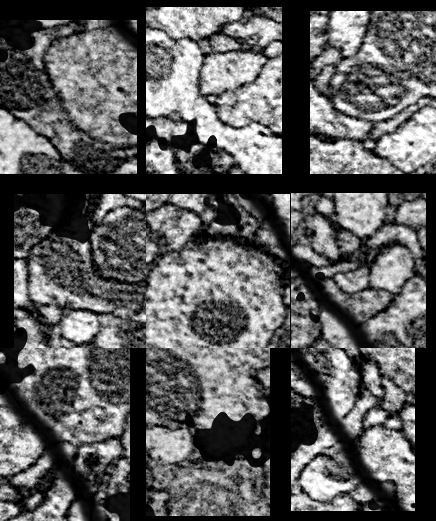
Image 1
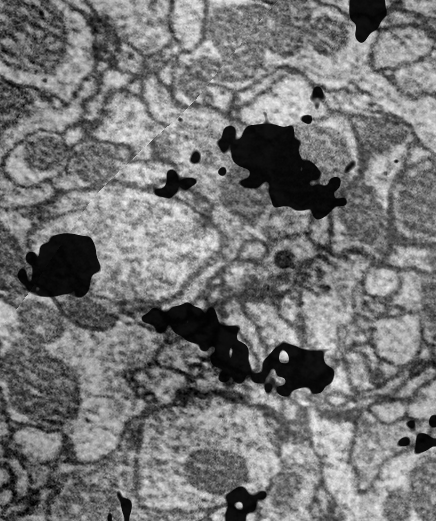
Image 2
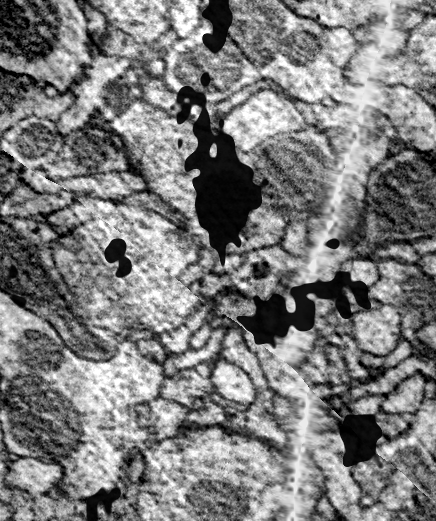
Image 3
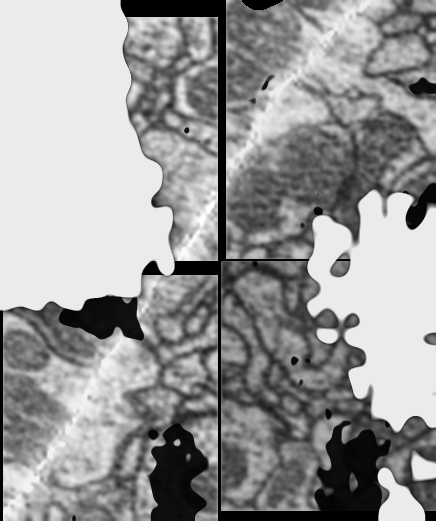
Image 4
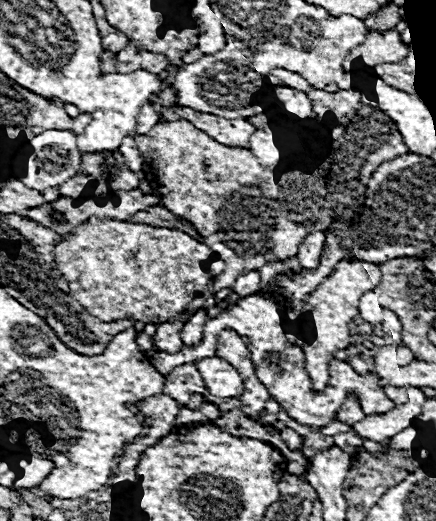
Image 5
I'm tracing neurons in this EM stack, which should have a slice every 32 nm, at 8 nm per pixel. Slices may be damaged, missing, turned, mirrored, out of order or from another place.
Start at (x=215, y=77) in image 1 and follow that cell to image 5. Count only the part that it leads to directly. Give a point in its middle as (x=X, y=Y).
(x=382, y=47)

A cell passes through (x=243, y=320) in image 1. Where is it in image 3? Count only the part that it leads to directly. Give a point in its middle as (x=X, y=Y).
(x=205, y=485)

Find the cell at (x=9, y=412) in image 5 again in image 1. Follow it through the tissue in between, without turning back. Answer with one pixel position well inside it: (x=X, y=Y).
(x=204, y=379)

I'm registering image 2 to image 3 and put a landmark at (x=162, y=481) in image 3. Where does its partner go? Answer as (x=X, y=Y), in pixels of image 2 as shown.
(x=160, y=449)

